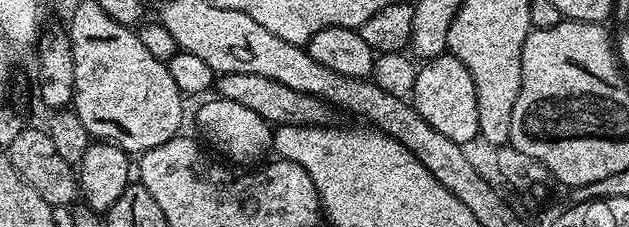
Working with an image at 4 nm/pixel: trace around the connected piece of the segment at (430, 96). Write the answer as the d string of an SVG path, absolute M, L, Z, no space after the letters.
M444 54L426 61L415 73L415 85L409 100L415 105L417 114L421 114L421 118L425 118L433 130L445 134L449 142L467 146L471 139L479 136L477 90L473 86L473 74L469 74L465 62L456 56Z

